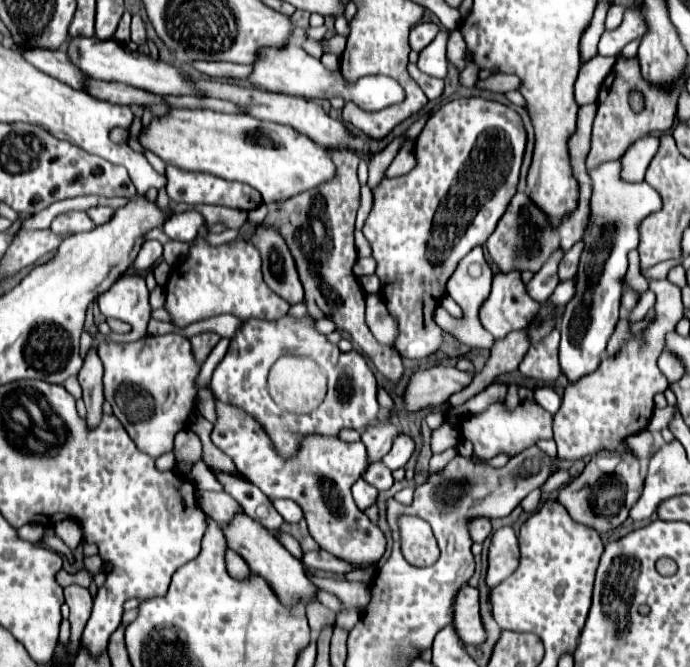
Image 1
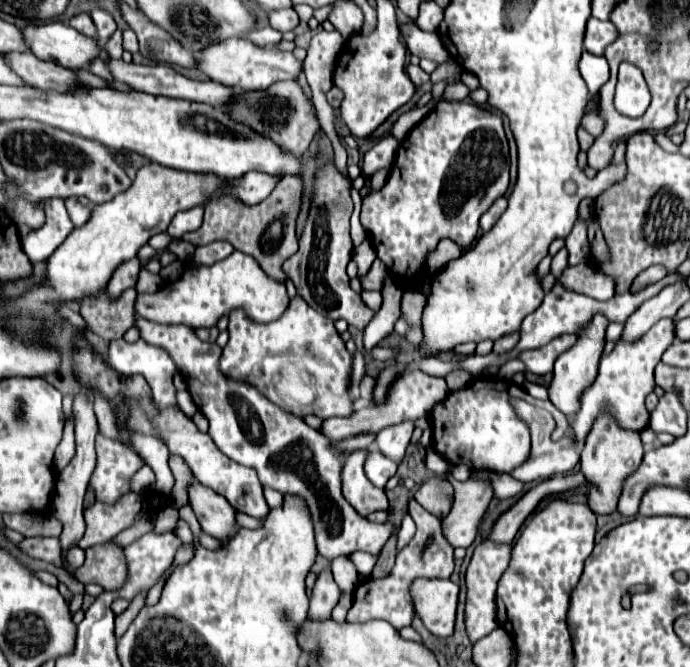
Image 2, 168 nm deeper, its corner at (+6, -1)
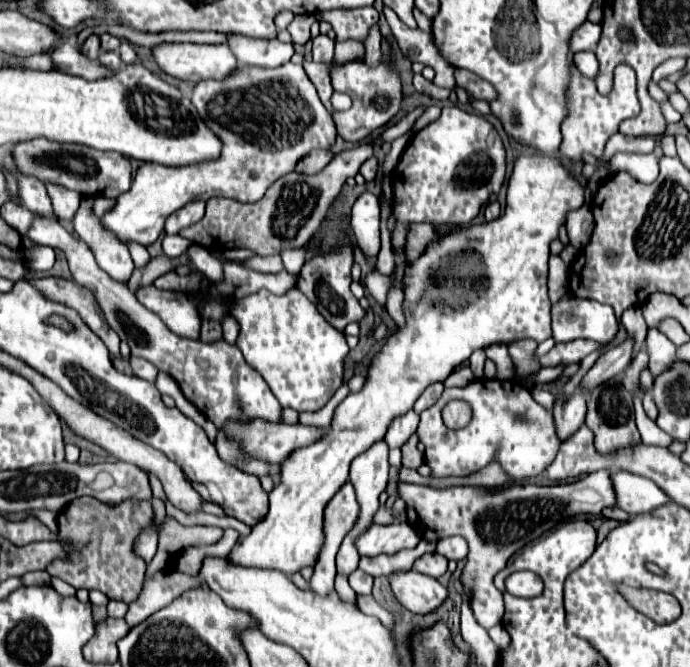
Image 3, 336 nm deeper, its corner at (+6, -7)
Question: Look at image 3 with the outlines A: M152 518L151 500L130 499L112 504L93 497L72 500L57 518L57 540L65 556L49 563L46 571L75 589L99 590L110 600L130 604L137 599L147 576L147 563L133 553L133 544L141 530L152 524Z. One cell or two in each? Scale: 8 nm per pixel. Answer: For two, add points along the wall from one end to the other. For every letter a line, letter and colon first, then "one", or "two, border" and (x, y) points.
A: one

